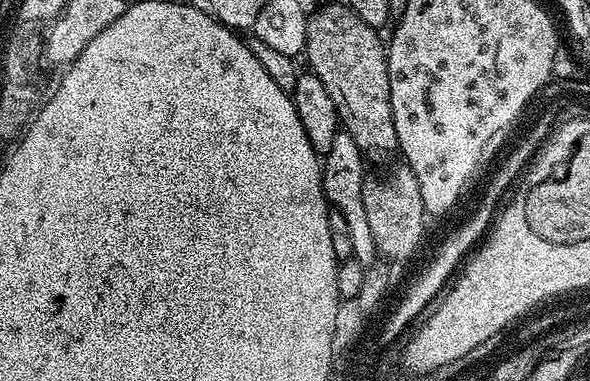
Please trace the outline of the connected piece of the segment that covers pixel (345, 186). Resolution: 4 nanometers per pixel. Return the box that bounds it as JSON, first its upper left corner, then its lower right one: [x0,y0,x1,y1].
[321,129,379,265]

